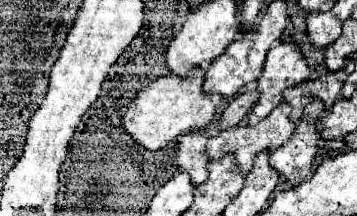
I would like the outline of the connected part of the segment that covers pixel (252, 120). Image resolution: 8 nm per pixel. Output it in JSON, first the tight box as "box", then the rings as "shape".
{"box":[248,41,310,125],"shape":[[[278,41],[266,55],[264,71],[260,77],[260,99],[248,113],[248,123],[256,125],[280,101],[286,87],[294,87],[310,77],[310,67],[302,51],[292,41]]]}

